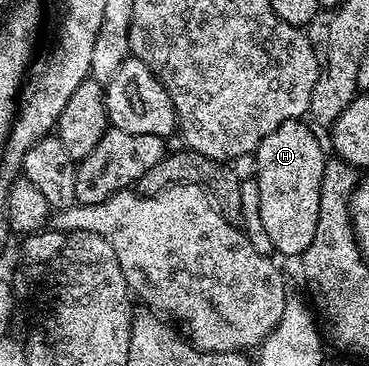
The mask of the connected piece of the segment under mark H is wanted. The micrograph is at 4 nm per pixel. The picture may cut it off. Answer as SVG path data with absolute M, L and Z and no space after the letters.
M297 119L282 123L282 127L274 127L266 139L257 147L255 156L257 171L255 179L259 190L259 210L266 232L270 235L275 252L284 257L299 258L310 247L314 239L314 231L318 231L318 207L322 191L322 175L326 154L316 138L317 130L311 124L303 125L303 120Z

